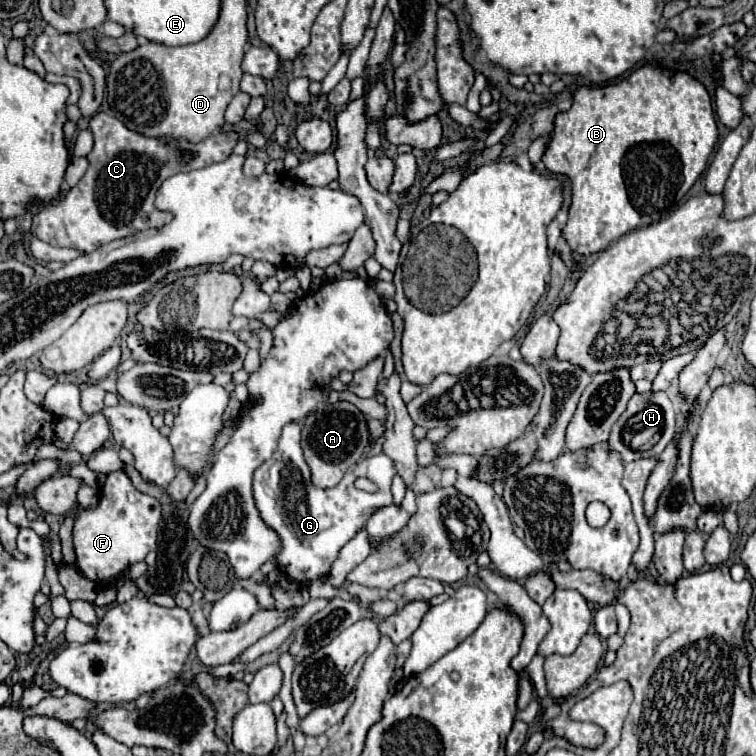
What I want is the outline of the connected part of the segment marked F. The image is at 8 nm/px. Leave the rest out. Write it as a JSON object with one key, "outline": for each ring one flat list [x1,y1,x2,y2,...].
{"outline":[[125,471,109,473,99,493,97,509,85,509,75,519,73,545,77,569,99,587,105,587,115,577,123,575,131,563,143,561,147,553,157,547,161,505,155,497,137,491]]}

